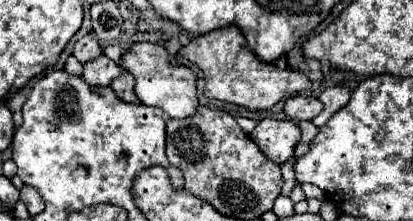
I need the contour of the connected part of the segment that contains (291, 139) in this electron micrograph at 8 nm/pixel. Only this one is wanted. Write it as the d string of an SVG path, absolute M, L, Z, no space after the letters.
M265 118L249 136L271 162L281 166L293 158L293 150L301 140L301 130L291 120Z

